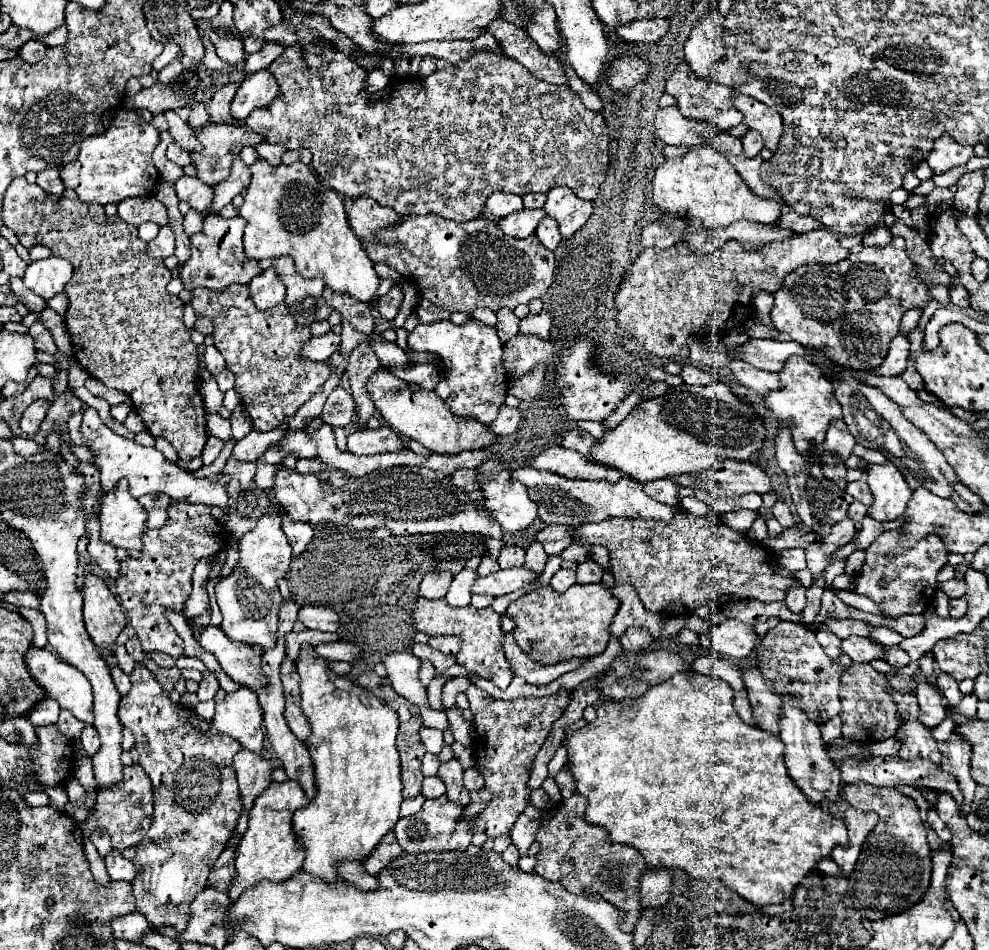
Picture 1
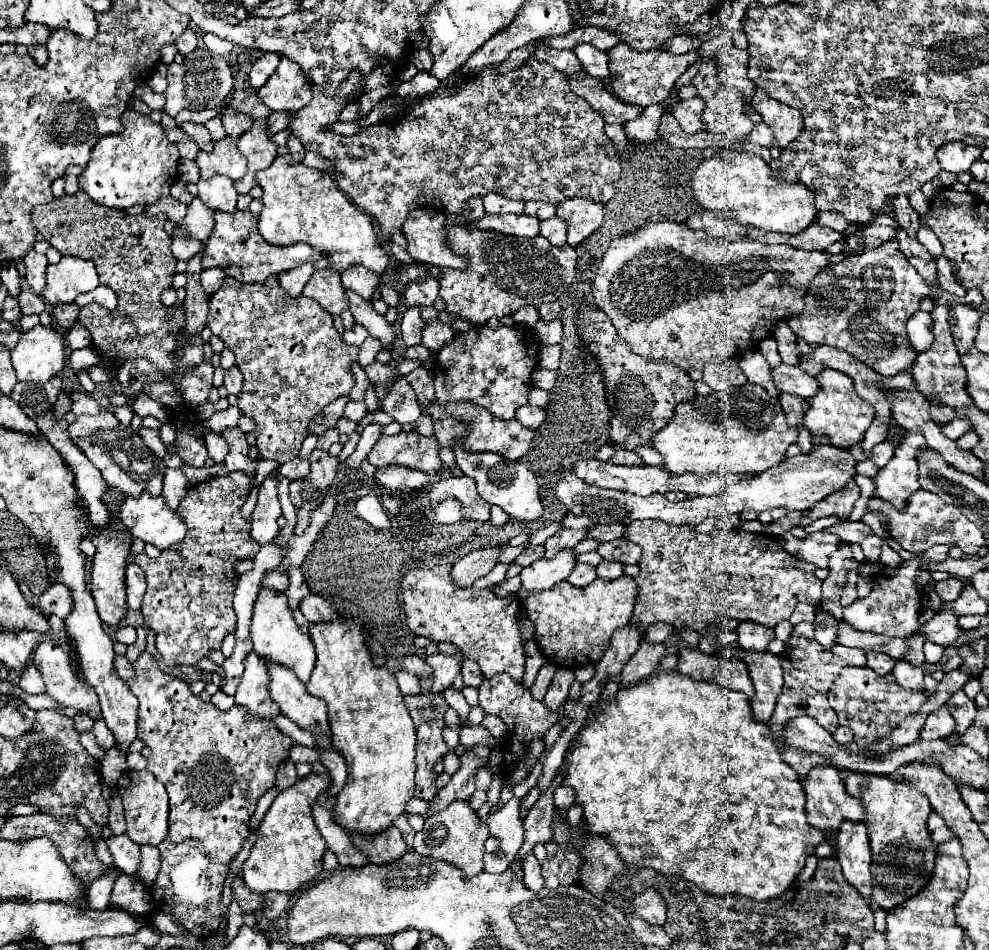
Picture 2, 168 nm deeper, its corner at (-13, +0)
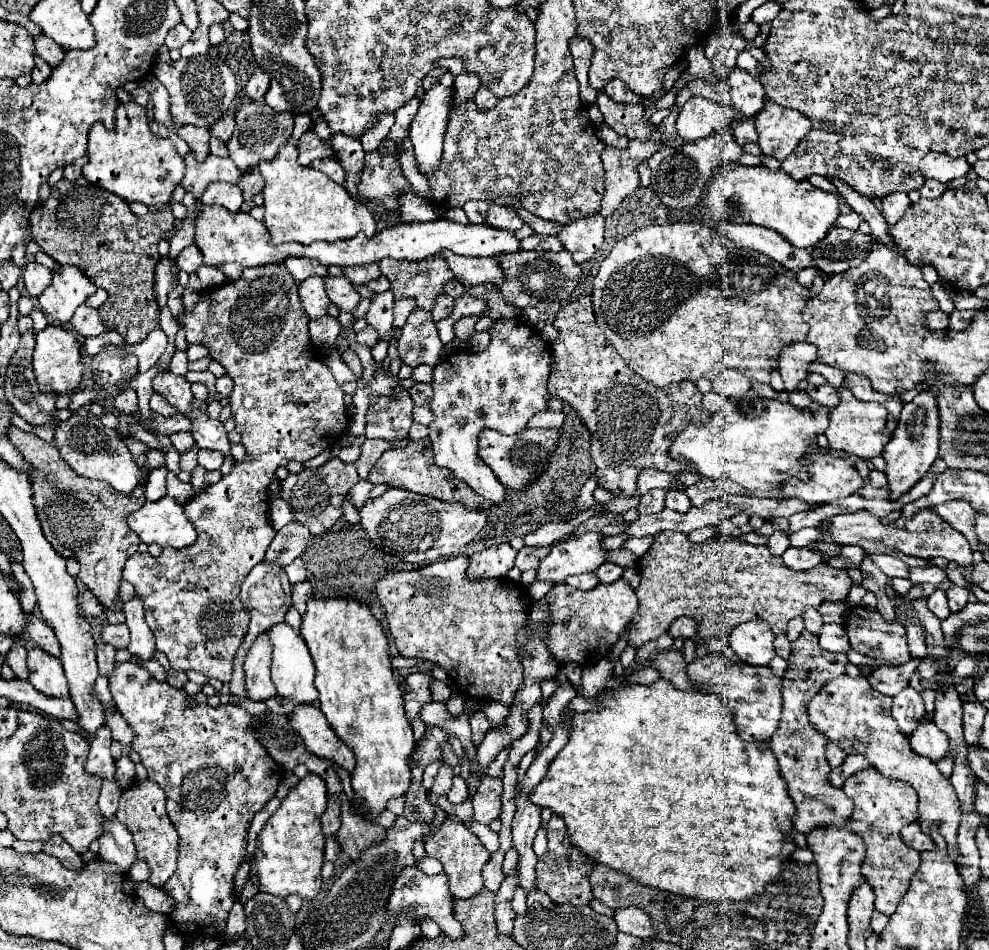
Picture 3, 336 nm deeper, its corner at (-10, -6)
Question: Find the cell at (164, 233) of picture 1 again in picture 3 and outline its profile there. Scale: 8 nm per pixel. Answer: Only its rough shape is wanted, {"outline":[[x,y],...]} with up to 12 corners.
{"outline":[[195,243],[177,255],[179,271],[195,273],[203,263]]}

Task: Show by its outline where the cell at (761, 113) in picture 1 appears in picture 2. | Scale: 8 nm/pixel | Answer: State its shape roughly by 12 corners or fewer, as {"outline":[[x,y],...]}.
{"outline":[[760,87],[750,105],[772,129],[780,149],[800,135],[802,113]]}

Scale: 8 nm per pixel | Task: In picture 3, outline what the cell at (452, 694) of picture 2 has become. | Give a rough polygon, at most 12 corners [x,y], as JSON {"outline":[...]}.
{"outline":[[445,683],[431,685],[433,701],[447,703],[451,689]]}

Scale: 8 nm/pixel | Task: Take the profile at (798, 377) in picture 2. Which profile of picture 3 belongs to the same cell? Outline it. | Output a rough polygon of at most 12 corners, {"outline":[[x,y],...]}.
{"outline":[[817,373],[807,375],[807,395],[823,407],[839,403],[837,389]]}

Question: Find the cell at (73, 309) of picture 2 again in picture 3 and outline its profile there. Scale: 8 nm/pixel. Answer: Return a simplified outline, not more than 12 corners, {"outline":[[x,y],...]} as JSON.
{"outline":[[77,307],[71,327],[81,337],[95,337],[107,327],[97,309]]}

